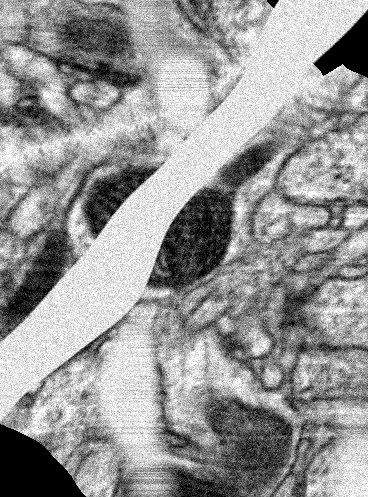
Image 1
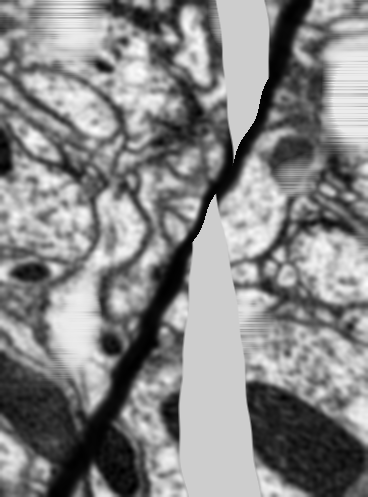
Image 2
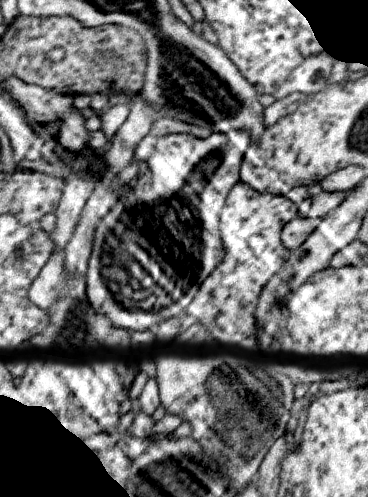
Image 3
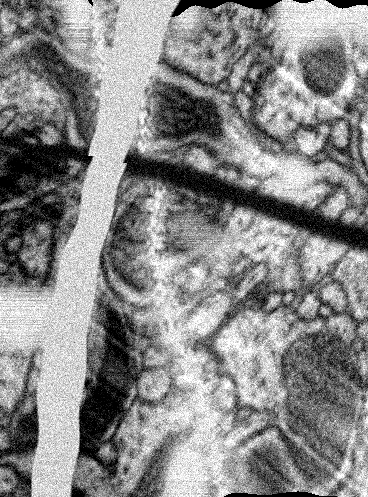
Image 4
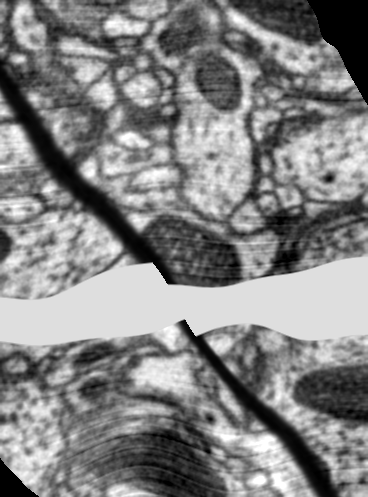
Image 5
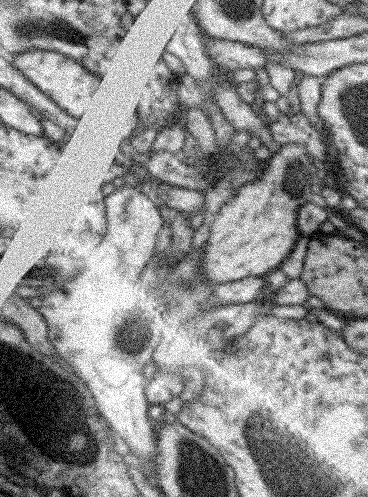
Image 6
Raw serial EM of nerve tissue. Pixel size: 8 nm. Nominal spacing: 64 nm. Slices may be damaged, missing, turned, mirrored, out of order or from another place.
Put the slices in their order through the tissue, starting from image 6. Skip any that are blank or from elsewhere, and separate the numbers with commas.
6, 2, 5, 1, 3, 4

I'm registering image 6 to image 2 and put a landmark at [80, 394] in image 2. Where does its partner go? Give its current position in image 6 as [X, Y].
[98, 391]

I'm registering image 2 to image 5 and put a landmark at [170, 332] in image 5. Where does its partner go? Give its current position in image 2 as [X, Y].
[115, 302]

